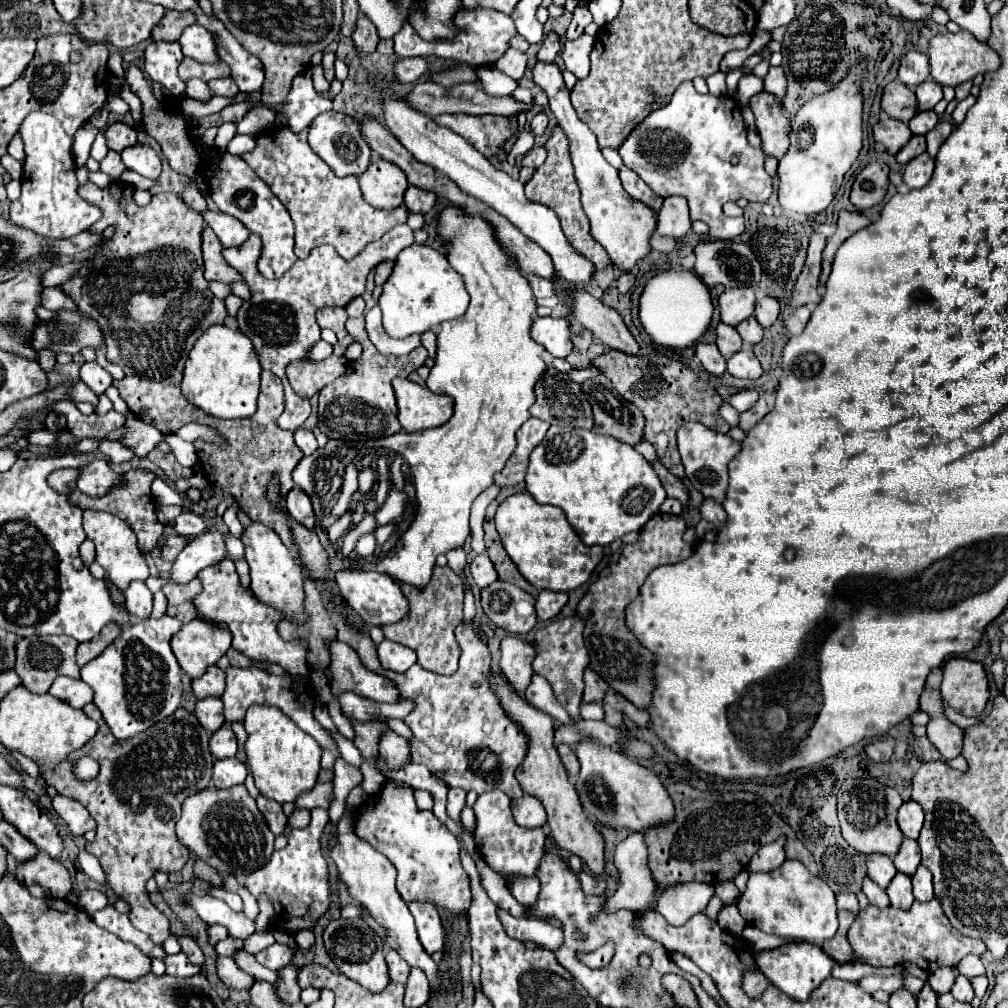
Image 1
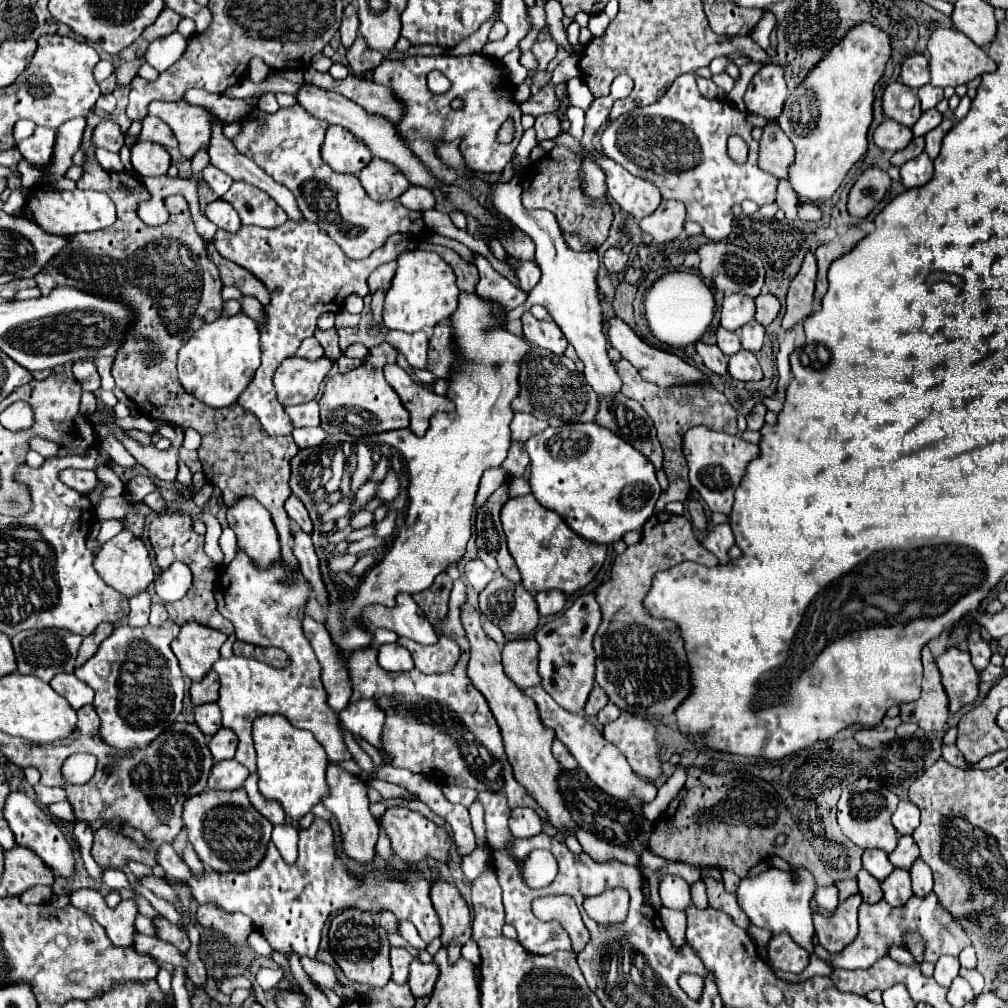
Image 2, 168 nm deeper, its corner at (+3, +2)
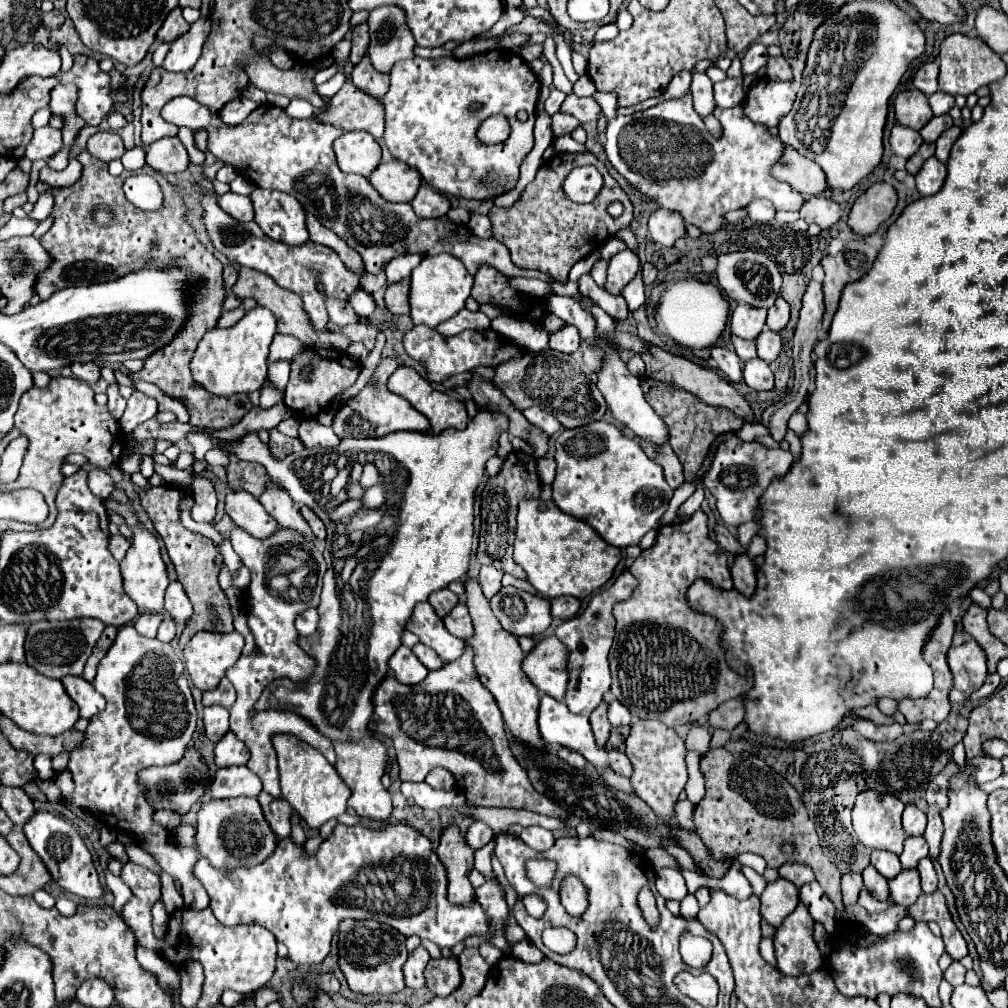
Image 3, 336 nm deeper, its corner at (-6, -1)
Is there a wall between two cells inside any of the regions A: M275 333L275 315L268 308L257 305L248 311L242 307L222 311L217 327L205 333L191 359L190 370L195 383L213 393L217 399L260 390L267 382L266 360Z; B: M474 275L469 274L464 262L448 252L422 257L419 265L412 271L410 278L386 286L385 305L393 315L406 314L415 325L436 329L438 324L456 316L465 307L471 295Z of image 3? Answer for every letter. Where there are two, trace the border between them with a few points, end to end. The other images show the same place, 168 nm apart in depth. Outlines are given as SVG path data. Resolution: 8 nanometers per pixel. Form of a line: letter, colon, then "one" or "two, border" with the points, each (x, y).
A: two, border (246, 311), (233, 325), (217, 327)
B: two, border (410, 278), (408, 294), (409, 315)

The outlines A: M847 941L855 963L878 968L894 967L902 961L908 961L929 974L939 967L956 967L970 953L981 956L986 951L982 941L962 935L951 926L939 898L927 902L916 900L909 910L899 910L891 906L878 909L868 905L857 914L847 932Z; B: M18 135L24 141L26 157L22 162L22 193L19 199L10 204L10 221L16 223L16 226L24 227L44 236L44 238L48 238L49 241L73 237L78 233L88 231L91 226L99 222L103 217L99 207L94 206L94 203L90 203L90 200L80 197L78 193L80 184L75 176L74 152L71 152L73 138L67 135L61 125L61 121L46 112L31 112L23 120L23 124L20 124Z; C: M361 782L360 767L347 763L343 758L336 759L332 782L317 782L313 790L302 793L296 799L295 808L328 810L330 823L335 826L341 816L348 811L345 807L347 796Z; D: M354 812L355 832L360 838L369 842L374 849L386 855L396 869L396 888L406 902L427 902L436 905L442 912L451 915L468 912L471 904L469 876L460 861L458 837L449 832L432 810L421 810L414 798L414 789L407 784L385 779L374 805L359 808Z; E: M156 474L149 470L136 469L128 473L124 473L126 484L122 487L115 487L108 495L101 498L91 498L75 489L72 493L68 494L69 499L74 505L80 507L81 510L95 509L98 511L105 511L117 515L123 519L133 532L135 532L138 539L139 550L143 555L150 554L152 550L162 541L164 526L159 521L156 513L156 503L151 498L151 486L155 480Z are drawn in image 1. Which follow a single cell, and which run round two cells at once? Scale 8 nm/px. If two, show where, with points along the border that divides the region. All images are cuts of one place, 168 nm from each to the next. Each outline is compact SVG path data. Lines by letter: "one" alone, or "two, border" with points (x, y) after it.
A: one
B: one
C: two, border (332, 782), (333, 797), (328, 810)
D: one
E: one

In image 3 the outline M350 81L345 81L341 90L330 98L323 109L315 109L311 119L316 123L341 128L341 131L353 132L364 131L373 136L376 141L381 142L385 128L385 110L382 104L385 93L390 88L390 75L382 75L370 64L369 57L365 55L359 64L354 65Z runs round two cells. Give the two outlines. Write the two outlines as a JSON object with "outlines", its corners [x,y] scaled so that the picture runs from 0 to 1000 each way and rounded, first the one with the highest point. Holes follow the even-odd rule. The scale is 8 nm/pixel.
{"outlines":[[[[363,55],[356,63],[351,64],[347,77],[351,86],[359,89],[362,94],[370,95],[370,98],[374,100],[379,100],[387,87],[387,74],[379,74],[378,71],[374,71]]],[[[342,80],[338,89],[327,97],[320,108],[313,108],[309,118],[313,122],[338,127],[338,130],[361,130],[378,141],[382,127],[382,109],[379,100],[362,94],[351,86],[350,81]]]]}

